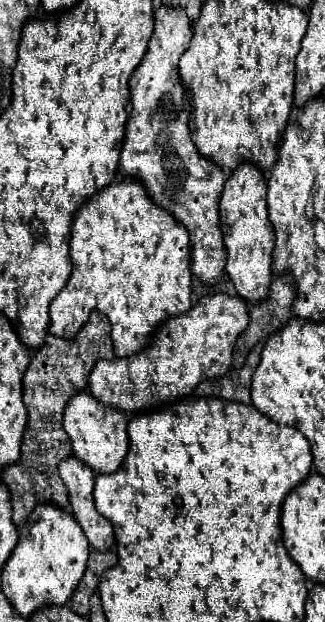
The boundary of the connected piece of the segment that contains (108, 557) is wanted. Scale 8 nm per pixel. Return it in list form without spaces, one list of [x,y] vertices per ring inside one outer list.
[[[111,548],[109,552],[97,552],[97,550],[91,550],[89,562],[87,562],[87,570],[101,576],[103,570],[111,568],[115,562],[117,562],[117,552],[115,552],[115,548]]]

